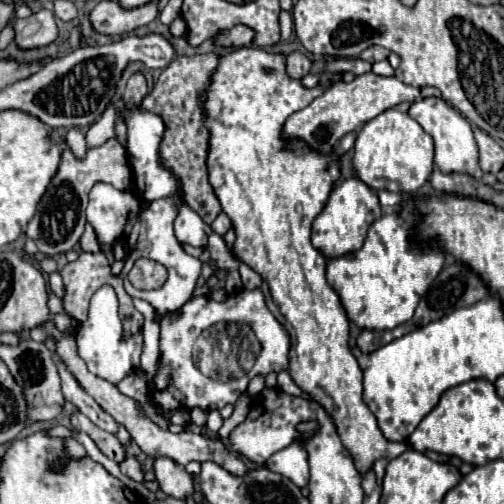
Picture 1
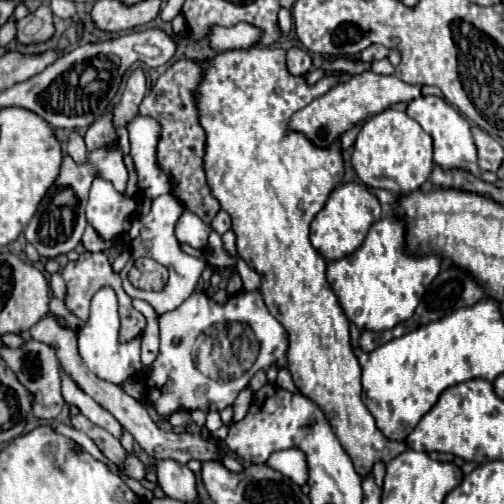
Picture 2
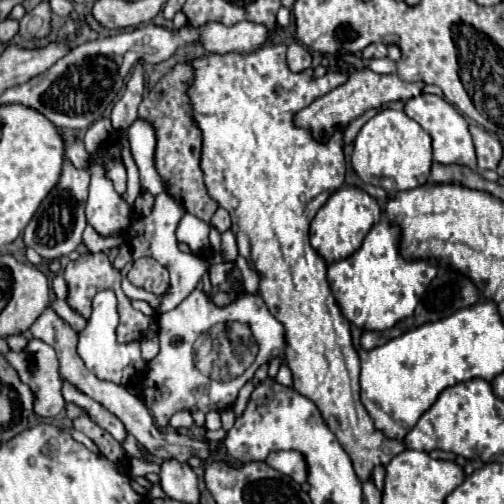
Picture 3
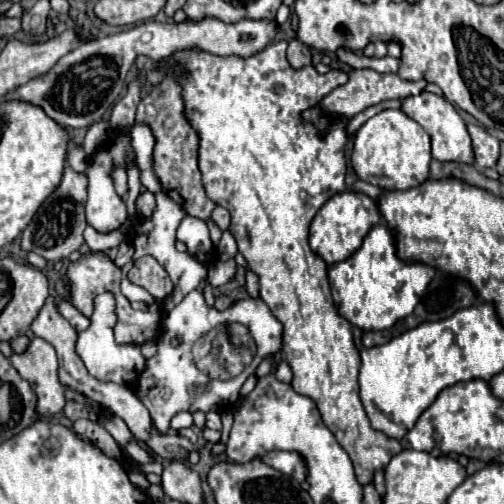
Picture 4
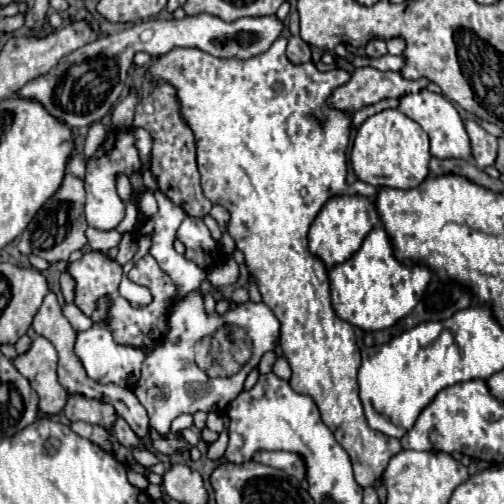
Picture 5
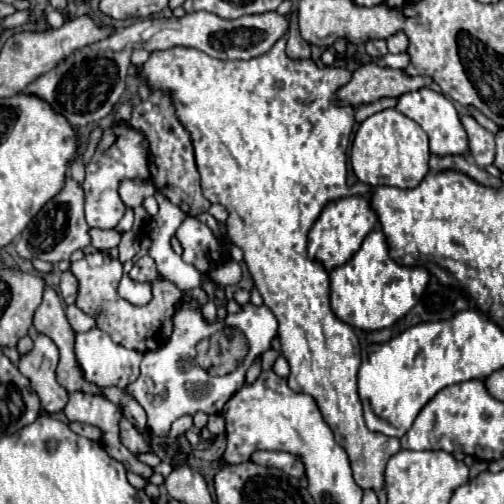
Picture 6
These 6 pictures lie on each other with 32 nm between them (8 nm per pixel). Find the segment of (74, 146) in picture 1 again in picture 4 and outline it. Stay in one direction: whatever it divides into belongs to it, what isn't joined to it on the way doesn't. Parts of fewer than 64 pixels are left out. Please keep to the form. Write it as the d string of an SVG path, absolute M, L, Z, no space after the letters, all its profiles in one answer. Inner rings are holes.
M72 148L68 152L68 166L74 170L74 172L84 172L86 170L86 154L82 148Z

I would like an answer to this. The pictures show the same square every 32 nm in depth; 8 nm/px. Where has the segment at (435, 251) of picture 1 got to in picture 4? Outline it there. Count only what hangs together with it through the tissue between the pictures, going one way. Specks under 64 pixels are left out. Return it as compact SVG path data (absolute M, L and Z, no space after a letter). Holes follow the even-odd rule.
M386 224L374 226L364 238L360 250L348 260L328 268L328 280L338 314L362 330L386 330L400 318L412 314L432 276L432 266L406 264L396 256L394 234Z

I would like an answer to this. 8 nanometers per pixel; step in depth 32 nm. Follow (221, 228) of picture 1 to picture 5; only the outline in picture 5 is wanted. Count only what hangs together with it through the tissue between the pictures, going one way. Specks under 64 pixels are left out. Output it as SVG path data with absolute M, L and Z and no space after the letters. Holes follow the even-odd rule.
M218 204L212 208L210 216L212 216L212 218L218 222L218 224L220 224L220 228L222 228L222 230L226 228L226 224L228 224L228 220L230 220L230 214L228 214L228 210L226 210L224 206L218 206Z

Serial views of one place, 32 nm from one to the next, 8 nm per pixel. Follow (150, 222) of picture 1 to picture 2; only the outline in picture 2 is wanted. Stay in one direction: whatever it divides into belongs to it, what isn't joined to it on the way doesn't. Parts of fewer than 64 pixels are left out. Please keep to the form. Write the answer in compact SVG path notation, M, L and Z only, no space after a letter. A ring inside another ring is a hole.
M164 194L164 196L158 196L152 204L152 210L150 214L144 214L144 216L138 216L126 236L126 244L130 248L130 254L132 254L132 260L136 256L148 256L148 258L154 258L156 262L164 264L168 270L170 270L170 280L166 284L166 288L162 292L146 292L146 290L138 290L134 288L126 274L132 266L132 260L126 264L126 268L120 272L122 280L124 280L124 292L130 296L130 298L140 298L140 300L146 300L158 314L164 314L164 312L170 312L174 308L178 308L196 288L204 268L206 268L206 260L202 258L194 258L194 256L188 256L180 250L180 244L174 236L174 226L176 226L176 220L182 216L184 212L184 206L172 196L172 194Z

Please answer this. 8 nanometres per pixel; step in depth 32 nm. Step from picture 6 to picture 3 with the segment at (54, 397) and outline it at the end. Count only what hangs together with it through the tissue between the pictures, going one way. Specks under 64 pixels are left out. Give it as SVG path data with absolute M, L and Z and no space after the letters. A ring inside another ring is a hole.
M30 340L28 346L22 350L22 352L8 352L6 354L6 360L10 362L10 366L18 372L20 380L26 382L34 396L36 396L36 402L34 402L34 412L42 418L54 418L56 414L62 412L64 408L64 398L62 398L62 380L60 380L60 374L58 374L58 358L56 358L56 352L50 344L44 344L42 340Z

